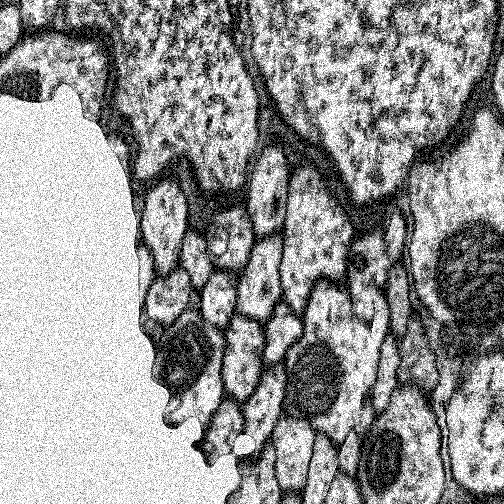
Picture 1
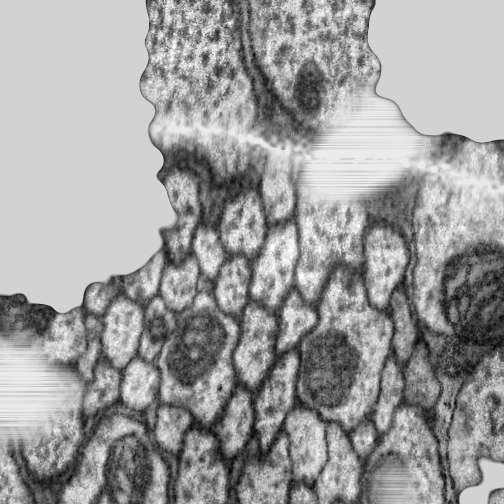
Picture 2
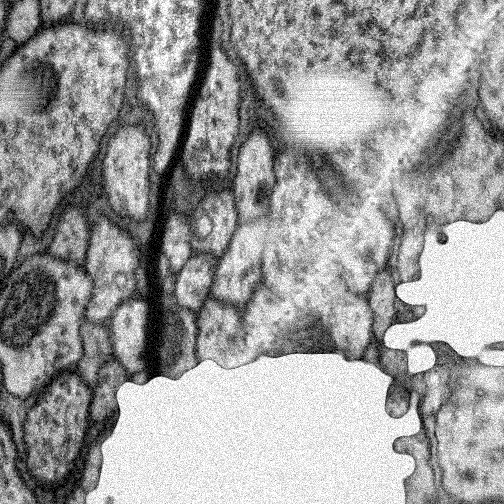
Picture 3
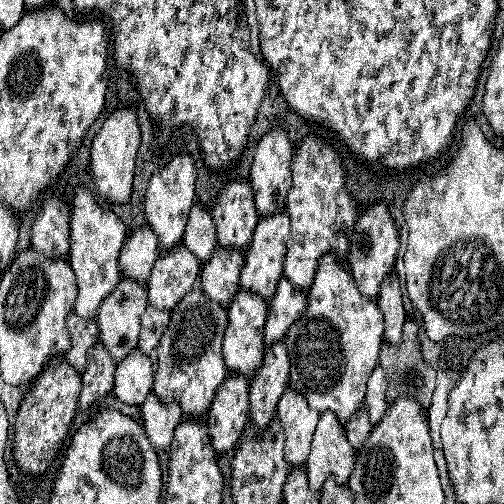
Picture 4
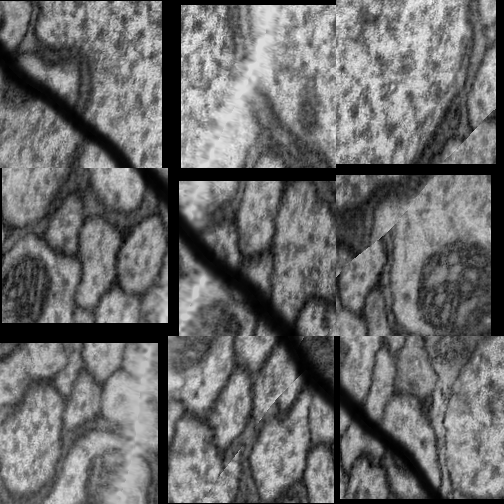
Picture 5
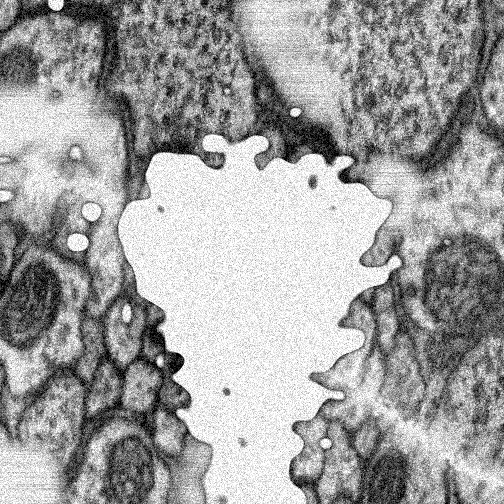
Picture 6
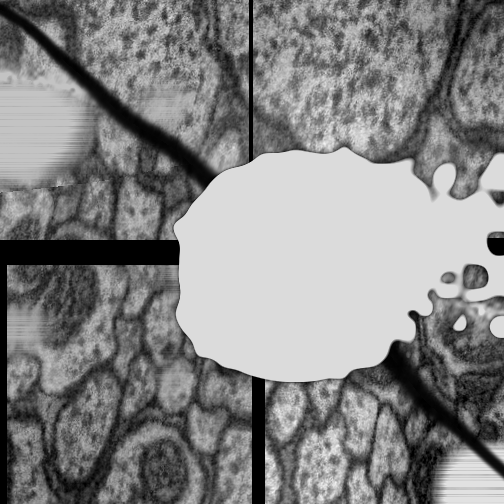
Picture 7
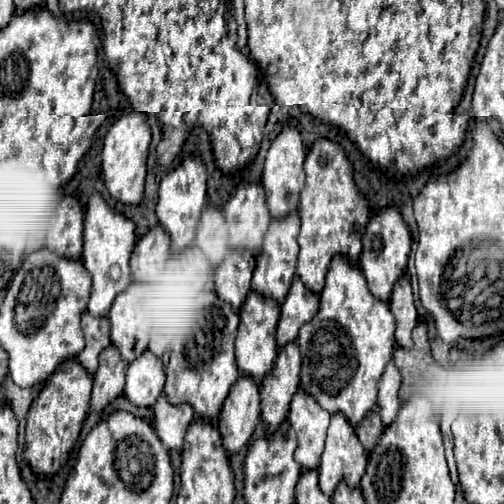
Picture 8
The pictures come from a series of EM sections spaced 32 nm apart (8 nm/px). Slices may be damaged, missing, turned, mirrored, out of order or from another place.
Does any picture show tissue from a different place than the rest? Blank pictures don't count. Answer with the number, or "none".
none

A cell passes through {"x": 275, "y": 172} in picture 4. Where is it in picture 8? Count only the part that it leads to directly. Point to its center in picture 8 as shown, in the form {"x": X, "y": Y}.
{"x": 284, "y": 178}

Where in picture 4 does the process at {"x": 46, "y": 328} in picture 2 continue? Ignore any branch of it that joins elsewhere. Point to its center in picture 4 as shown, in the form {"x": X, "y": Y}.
{"x": 27, "y": 324}

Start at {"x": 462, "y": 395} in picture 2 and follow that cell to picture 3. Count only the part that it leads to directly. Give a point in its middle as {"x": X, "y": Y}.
{"x": 503, "y": 423}

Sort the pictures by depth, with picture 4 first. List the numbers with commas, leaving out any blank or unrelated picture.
4, 8, 7, 3, 1, 6, 5, 2

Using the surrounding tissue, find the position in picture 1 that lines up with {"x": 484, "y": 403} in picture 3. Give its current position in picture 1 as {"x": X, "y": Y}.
{"x": 493, "y": 393}

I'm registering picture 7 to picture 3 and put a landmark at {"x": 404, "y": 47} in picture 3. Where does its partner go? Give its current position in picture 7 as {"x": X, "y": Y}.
{"x": 388, "y": 33}

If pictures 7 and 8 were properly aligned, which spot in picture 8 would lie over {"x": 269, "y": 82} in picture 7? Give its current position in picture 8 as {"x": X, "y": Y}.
{"x": 295, "y": 88}

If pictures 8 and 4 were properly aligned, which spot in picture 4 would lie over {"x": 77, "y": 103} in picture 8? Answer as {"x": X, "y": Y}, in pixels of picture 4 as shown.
{"x": 89, "y": 103}

